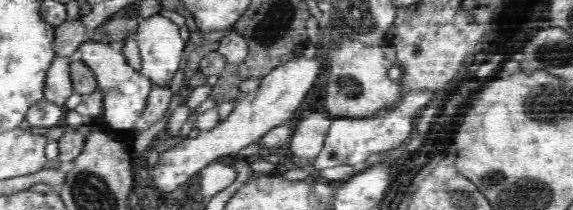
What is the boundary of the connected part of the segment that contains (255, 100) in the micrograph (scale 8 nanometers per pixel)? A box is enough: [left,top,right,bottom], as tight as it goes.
[150,55,322,194]

